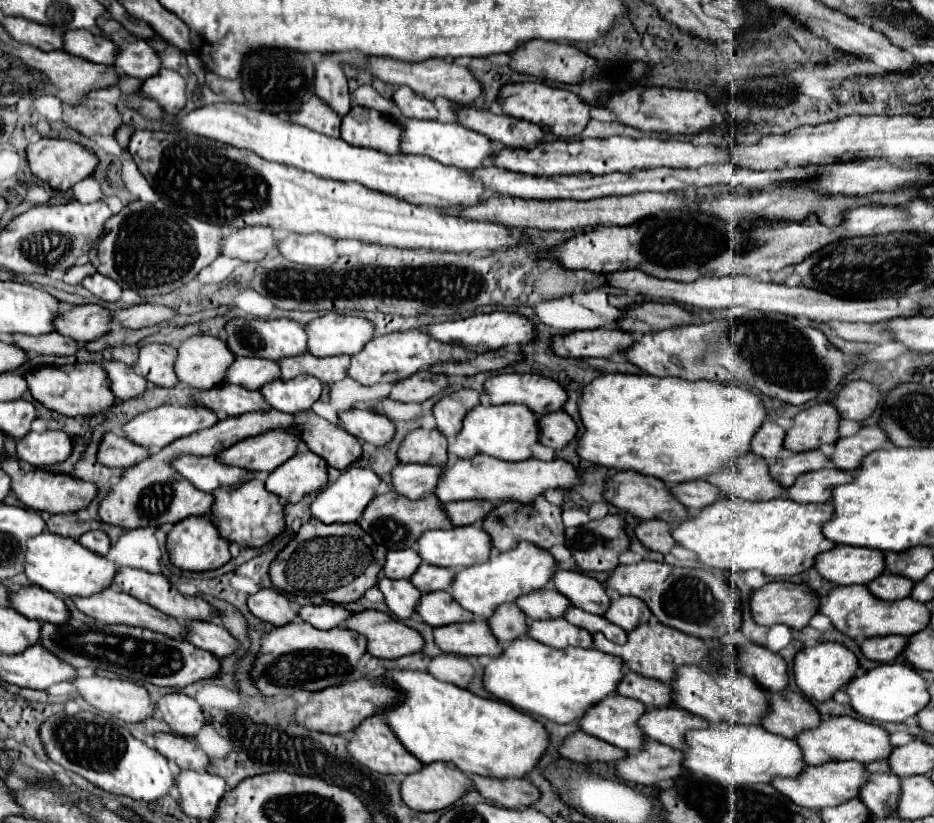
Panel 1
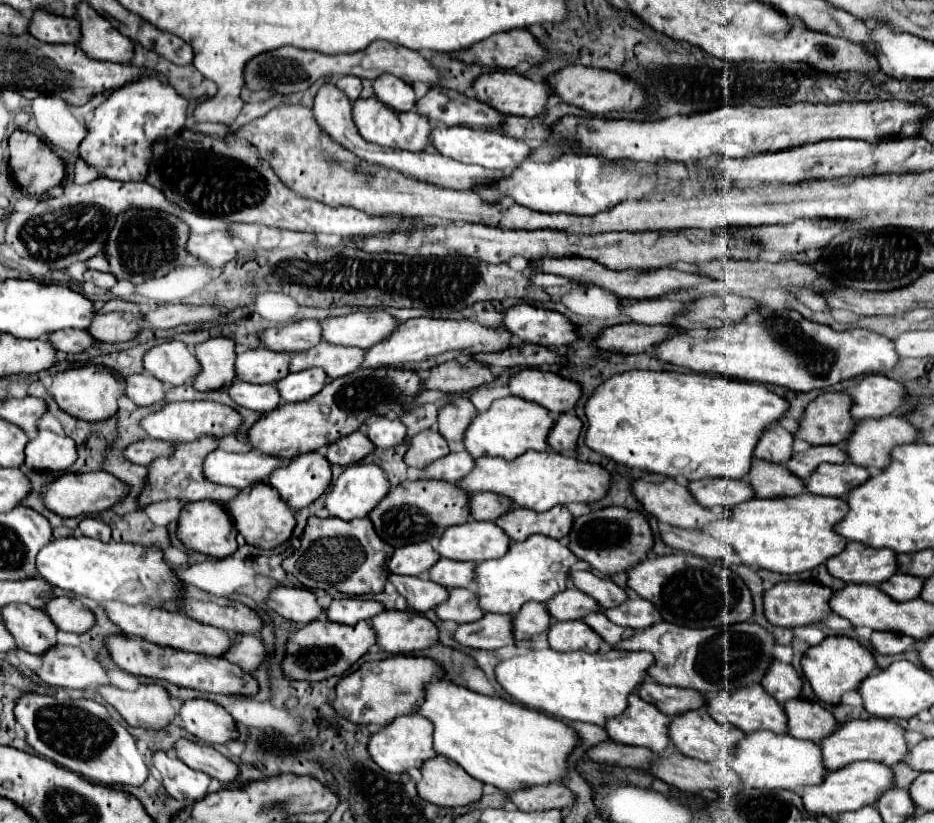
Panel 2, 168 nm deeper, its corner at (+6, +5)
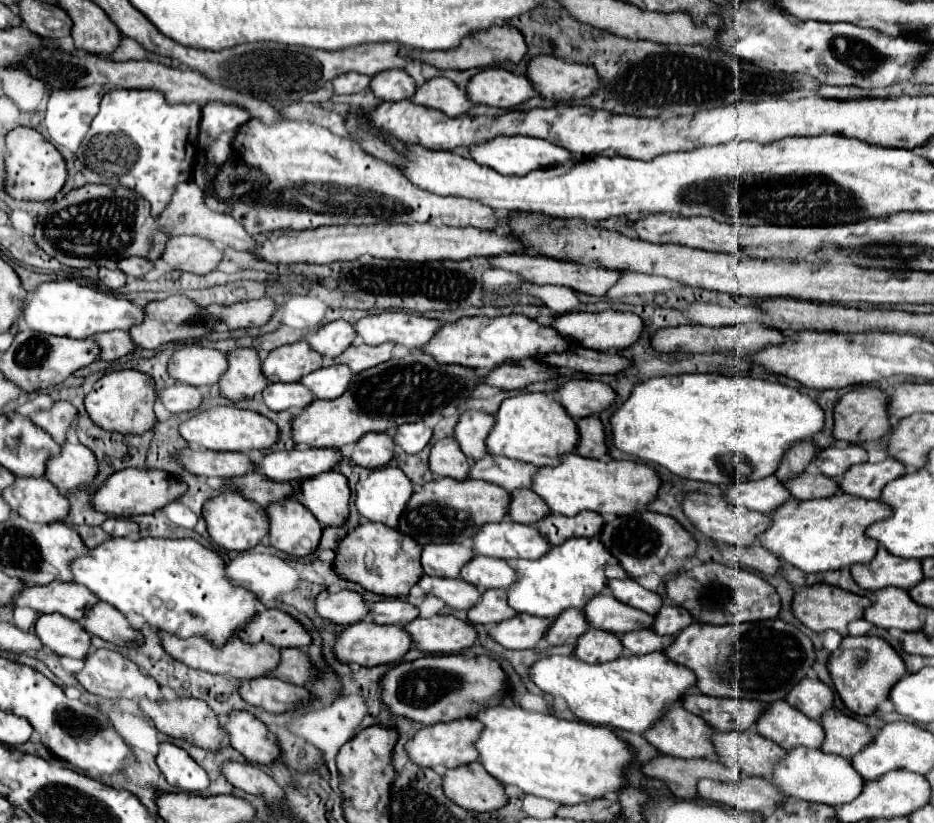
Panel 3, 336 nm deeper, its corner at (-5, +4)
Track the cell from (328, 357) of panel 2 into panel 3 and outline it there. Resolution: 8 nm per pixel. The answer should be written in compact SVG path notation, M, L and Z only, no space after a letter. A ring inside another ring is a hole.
M387 342L387 344L379 344L379 346L367 346L367 344L355 344L351 348L347 348L339 358L335 358L333 362L341 362L341 364L349 364L349 368L359 374L367 368L373 368L385 360L389 360L393 356L393 348L395 344Z

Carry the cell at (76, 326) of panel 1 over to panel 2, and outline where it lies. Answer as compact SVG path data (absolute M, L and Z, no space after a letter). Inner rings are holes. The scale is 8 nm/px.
M114 299L96 309L96 315L92 317L92 323L86 331L100 343L118 343L132 339L140 327L142 315L138 305Z

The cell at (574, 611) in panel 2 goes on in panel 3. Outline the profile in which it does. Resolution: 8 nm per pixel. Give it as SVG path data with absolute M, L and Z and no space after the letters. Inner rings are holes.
M599 594L595 596L585 608L583 608L587 620L591 626L601 628L605 632L613 634L627 634L633 630L651 628L653 616L647 612L641 612L637 608L631 608L627 604L621 604L611 594Z

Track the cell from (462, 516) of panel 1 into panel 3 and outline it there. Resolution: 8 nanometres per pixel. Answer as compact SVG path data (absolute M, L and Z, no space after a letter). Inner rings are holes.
M515 490L511 492L511 504L509 504L509 518L523 524L533 524L535 520L543 520L543 516L549 516L551 510L543 502L541 496L537 496L533 490Z

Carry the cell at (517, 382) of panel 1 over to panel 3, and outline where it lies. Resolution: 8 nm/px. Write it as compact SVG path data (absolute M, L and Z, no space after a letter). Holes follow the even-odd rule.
M569 380L559 388L559 402L573 418L587 418L609 408L615 392L609 384L597 380Z

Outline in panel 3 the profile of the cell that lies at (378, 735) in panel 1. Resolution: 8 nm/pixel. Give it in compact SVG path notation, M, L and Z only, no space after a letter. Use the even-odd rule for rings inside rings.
M453 720L453 722L439 722L433 726L421 728L409 742L407 742L407 752L411 760L419 766L445 766L445 768L455 768L463 764L471 764L479 758L479 752L475 752L475 740L479 738L479 732L483 730L483 724L477 720Z

